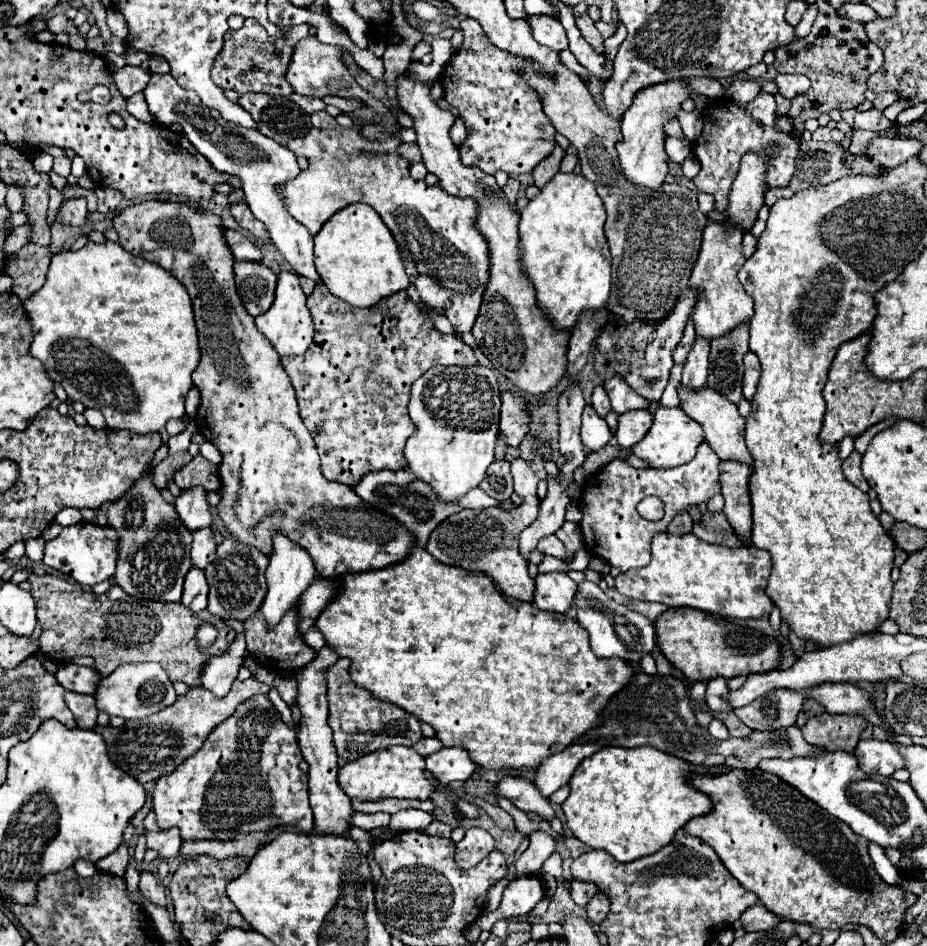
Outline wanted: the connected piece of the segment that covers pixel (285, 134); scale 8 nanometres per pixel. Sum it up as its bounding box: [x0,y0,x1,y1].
[237,92,311,146]

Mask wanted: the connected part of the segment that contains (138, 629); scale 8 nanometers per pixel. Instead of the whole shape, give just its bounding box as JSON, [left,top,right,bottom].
[29,574,237,686]

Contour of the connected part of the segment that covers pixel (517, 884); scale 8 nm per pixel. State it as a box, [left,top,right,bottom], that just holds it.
[477,876,545,930]

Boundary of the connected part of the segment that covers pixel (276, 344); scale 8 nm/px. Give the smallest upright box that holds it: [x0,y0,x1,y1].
[255,272,313,356]

